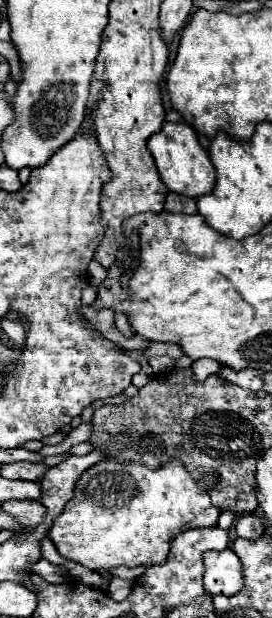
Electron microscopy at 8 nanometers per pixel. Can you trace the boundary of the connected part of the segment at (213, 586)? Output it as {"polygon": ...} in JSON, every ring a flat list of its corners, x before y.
{"polygon":[[233,549,207,551,203,555,203,585,209,595,235,595,243,587,243,563]]}

